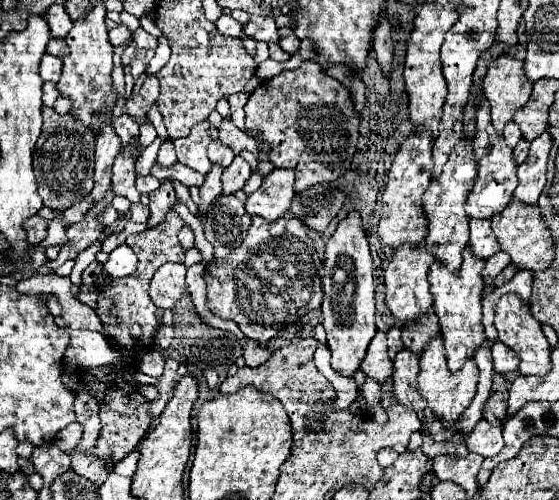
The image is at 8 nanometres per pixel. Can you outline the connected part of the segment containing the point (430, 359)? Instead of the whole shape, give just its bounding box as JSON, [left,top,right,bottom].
[419,336,477,424]

